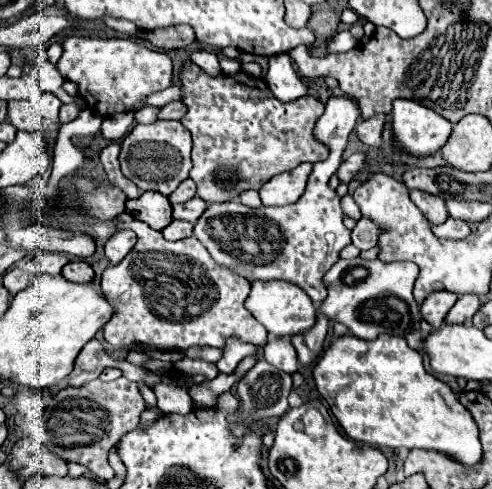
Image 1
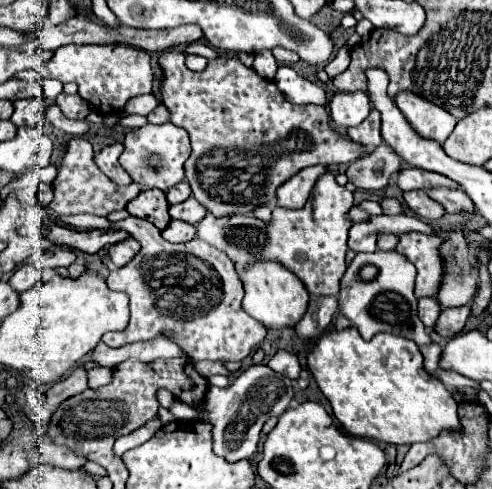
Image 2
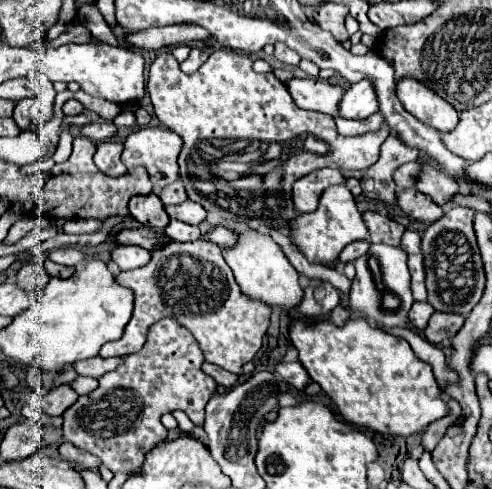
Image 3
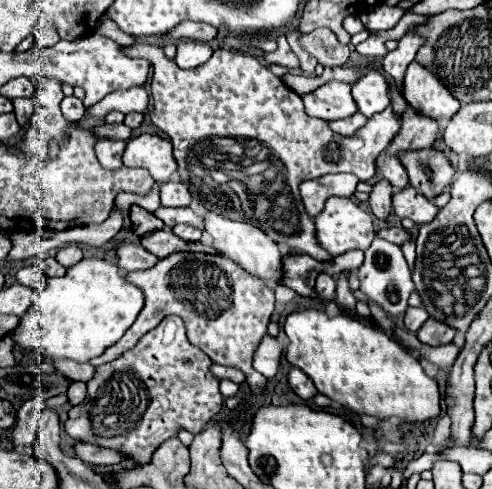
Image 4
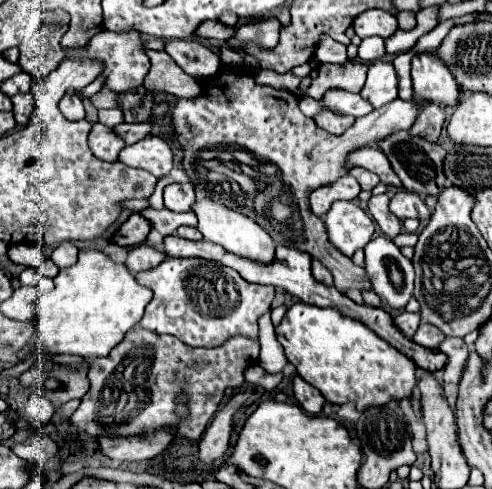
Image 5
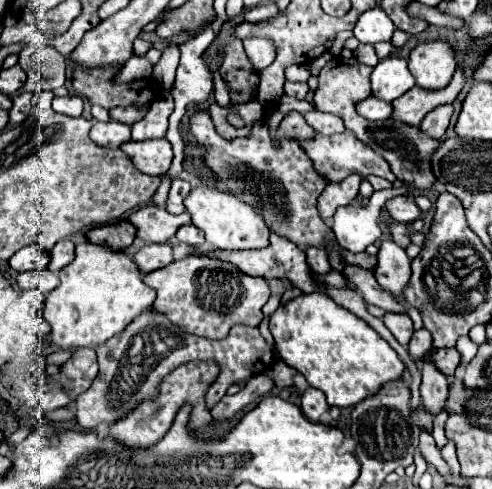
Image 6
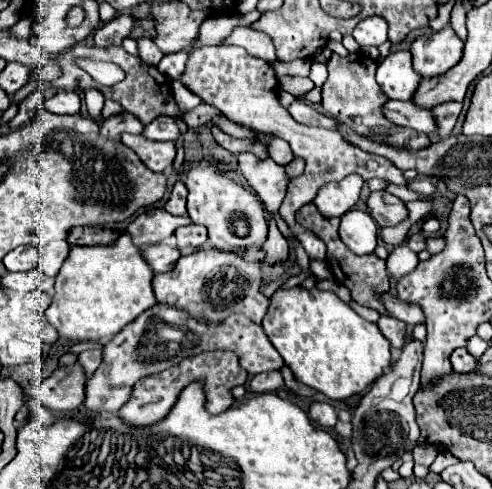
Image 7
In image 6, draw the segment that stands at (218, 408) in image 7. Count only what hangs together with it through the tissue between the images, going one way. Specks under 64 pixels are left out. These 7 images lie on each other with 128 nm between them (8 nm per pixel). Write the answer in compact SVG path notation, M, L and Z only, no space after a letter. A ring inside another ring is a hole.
M196 360L196 362L188 362L178 366L174 372L170 372L168 376L162 378L158 394L152 400L144 400L142 404L138 404L130 414L126 414L124 418L120 418L120 422L114 422L110 426L110 434L116 436L116 440L120 440L120 444L130 446L130 448L148 448L152 444L156 444L172 426L176 412L182 408L182 404L190 402L192 404L192 420L190 426L192 428L202 428L206 424L212 422L212 414L206 406L206 392L208 386L218 378L220 374L220 366L214 360Z

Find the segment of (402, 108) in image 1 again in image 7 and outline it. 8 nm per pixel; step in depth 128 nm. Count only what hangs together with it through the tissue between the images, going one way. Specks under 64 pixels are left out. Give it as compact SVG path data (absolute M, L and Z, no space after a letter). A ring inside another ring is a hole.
M444 26L438 32L418 36L412 42L410 52L416 72L420 72L424 78L432 78L452 68L460 60L462 48L464 42L458 38L458 34L450 26Z

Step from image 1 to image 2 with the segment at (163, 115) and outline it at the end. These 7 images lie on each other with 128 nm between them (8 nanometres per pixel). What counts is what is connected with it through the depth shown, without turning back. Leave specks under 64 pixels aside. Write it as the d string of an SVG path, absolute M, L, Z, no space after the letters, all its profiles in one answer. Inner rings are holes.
M158 104L150 114L148 114L148 118L146 118L150 124L164 124L164 122L168 122L168 110L162 106L162 104Z

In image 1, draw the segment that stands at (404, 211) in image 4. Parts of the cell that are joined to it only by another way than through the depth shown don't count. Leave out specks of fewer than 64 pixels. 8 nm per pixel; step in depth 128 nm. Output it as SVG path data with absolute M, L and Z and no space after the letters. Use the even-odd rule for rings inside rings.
M410 190L410 200L420 208L420 212L428 218L430 224L442 224L448 218L444 198L438 198L422 190Z

